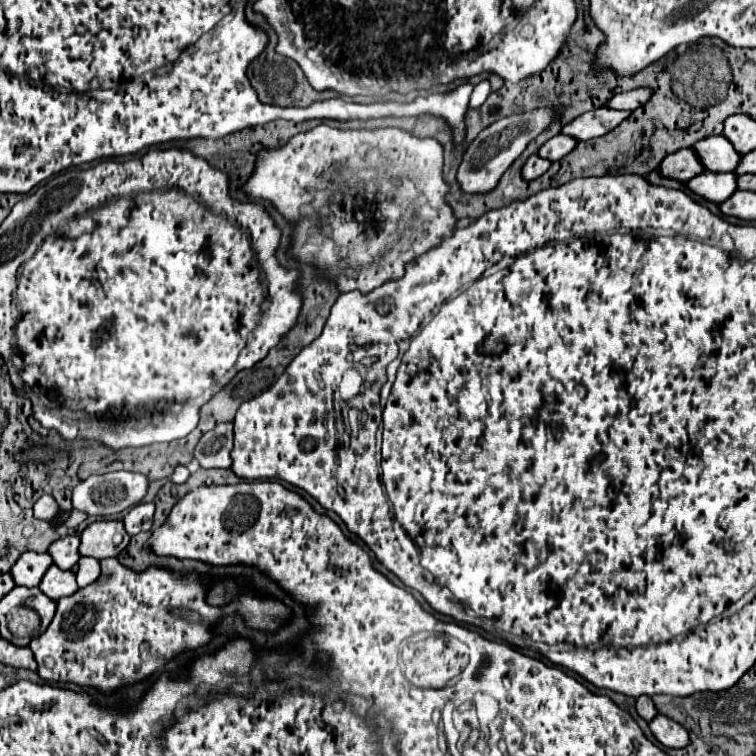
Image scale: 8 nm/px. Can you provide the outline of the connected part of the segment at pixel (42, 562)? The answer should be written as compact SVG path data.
M27 551L23 553L17 563L11 567L11 577L17 585L23 587L37 587L49 565L53 563L49 553L35 553Z

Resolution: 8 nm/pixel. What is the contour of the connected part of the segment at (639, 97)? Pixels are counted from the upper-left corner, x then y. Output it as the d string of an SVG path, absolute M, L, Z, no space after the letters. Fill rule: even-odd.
M639 87L639 89L633 89L633 91L627 91L627 93L617 93L613 95L605 107L611 107L611 109L627 109L627 111L635 111L637 107L643 107L649 97L653 95L653 91L649 87Z

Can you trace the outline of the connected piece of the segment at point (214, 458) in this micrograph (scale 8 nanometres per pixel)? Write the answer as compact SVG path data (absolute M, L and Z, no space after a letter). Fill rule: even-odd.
M221 423L213 431L205 433L195 447L195 459L201 467L231 467L231 449L233 449L233 423Z

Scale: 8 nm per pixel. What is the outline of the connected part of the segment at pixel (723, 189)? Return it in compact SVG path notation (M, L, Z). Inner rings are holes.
M705 171L699 177L693 177L687 183L687 187L693 193L697 193L697 195L709 199L709 201L723 203L737 189L737 173L711 173L711 171Z

